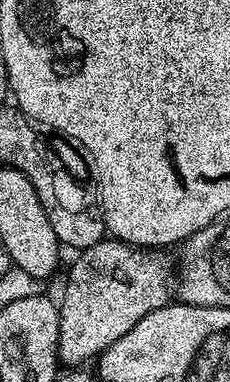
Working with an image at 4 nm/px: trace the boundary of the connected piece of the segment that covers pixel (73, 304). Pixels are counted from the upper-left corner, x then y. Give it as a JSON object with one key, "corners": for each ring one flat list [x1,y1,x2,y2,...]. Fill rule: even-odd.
{"corners":[[105,238,94,246,83,249,68,272,68,285,64,288,64,297,58,300,60,333,56,350,58,360,64,366,84,366,87,360,95,361,122,334,130,334,146,314,164,308,174,296,174,264,156,250,145,250,124,243,123,240]]}

